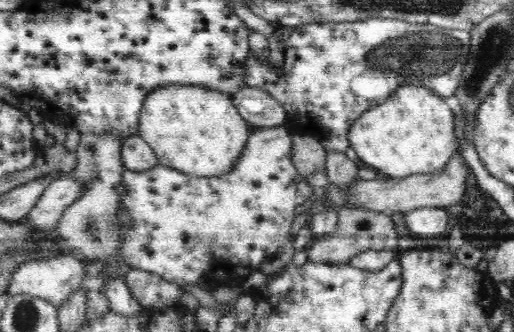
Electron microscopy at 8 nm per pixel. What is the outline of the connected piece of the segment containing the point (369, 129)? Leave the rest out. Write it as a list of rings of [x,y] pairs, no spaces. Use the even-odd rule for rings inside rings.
[[[404,84],[378,106],[369,108],[348,131],[358,158],[391,179],[442,170],[456,154],[455,112],[452,101],[423,85]]]

